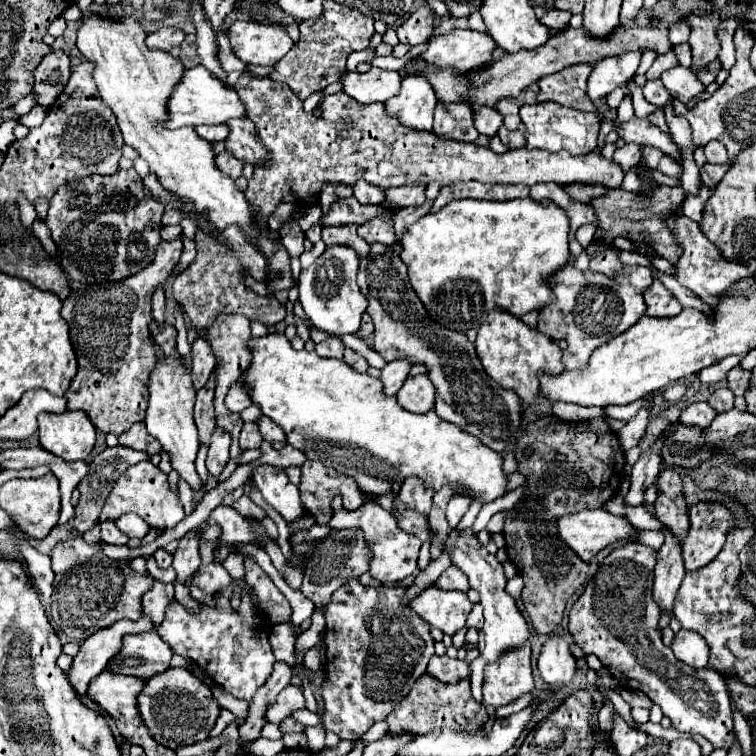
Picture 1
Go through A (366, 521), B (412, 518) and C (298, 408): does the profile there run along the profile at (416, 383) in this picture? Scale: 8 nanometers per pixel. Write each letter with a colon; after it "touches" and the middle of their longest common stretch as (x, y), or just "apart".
A: apart
B: apart
C: touches (410, 411)

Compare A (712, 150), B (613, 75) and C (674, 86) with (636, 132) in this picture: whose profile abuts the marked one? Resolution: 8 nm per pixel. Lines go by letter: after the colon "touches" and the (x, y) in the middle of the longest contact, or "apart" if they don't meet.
A: apart
B: apart
C: apart

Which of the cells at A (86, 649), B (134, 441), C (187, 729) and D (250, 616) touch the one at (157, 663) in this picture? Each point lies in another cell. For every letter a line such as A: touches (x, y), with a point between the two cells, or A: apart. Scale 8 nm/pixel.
A: touches (124, 641)
B: apart
C: touches (157, 673)
D: touches (165, 641)

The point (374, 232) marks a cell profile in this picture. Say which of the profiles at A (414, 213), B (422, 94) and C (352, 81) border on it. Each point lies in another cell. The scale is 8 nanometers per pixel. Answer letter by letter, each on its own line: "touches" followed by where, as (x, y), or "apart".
A: touches (393, 230)
B: apart
C: apart

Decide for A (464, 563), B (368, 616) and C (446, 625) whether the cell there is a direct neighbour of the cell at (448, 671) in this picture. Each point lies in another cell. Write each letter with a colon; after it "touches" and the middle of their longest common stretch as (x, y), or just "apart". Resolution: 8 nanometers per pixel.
A: touches (470, 670)
B: touches (427, 662)
C: apart

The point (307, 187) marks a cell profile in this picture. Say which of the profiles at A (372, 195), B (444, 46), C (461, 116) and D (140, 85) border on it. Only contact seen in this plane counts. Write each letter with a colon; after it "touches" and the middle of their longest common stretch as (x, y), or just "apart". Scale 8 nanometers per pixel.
A: touches (369, 183)
B: apart
C: touches (451, 138)
D: touches (252, 212)

